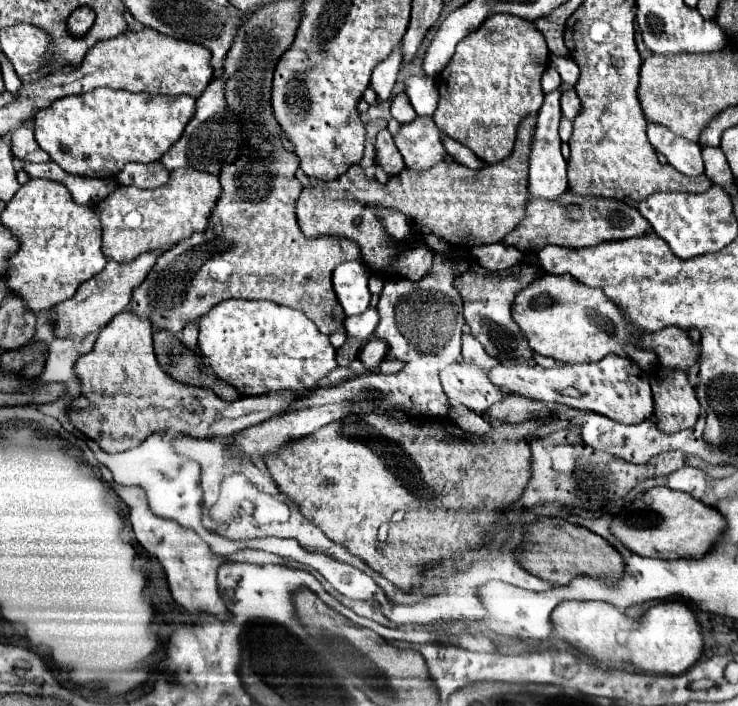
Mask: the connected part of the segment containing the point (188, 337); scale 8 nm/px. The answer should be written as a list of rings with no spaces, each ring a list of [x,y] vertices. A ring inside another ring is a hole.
[[[188,322],[186,328],[182,330],[182,342],[184,342],[188,348],[196,350],[196,338],[198,338],[198,326],[196,326],[196,322]]]

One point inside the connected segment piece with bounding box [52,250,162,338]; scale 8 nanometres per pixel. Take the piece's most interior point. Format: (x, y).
(97, 301)

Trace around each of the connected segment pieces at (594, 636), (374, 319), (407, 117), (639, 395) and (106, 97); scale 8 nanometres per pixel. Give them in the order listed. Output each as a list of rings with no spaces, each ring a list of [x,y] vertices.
[[[566,600],[552,612],[552,634],[566,640],[582,654],[598,662],[630,660],[644,672],[682,674],[694,666],[704,650],[702,626],[686,602],[666,600],[654,604],[642,618],[628,618],[608,602],[578,602]]]
[[[368,308],[368,310],[364,310],[362,314],[350,316],[350,318],[344,320],[346,334],[348,334],[350,338],[360,340],[362,344],[366,344],[366,342],[374,336],[376,326],[378,326],[378,312],[376,312],[374,308]]]
[[[398,94],[391,103],[391,116],[394,120],[398,120],[400,124],[408,124],[416,118],[412,106],[408,104],[408,98],[404,94]]]
[[[606,356],[596,364],[556,364],[552,368],[522,364],[500,364],[490,370],[490,380],[506,394],[522,394],[550,404],[564,404],[578,410],[592,410],[620,424],[640,424],[654,414],[648,374],[636,362],[622,356]]]
[[[96,88],[80,96],[64,96],[52,102],[50,108],[44,108],[34,118],[34,134],[38,146],[50,154],[50,158],[62,166],[62,170],[88,176],[88,178],[112,178],[128,162],[150,164],[160,160],[182,136],[186,124],[196,112],[196,100],[192,96],[162,96],[162,94],[134,94],[128,90]]]

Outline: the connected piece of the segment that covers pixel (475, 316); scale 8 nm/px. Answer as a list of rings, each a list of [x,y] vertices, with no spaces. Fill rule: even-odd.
[[[470,256],[458,260],[456,264],[458,264],[456,288],[460,290],[460,296],[464,300],[464,318],[470,324],[470,334],[484,346],[484,350],[490,356],[502,362],[530,360],[534,352],[530,350],[526,336],[522,334],[522,330],[512,318],[512,306],[514,306],[514,298],[518,296],[518,292],[536,280],[538,268],[532,264],[516,264],[508,270],[490,272],[490,270],[484,270],[480,264],[476,264],[476,260]]]

